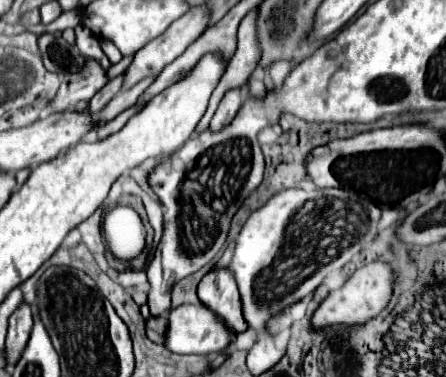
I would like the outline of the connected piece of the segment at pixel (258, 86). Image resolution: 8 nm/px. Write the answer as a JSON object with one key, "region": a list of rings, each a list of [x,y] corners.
{"region":[[[252,75],[248,80],[248,86],[249,86],[251,96],[259,99],[265,97],[266,87],[263,80],[261,80],[260,78],[257,78]]]}

